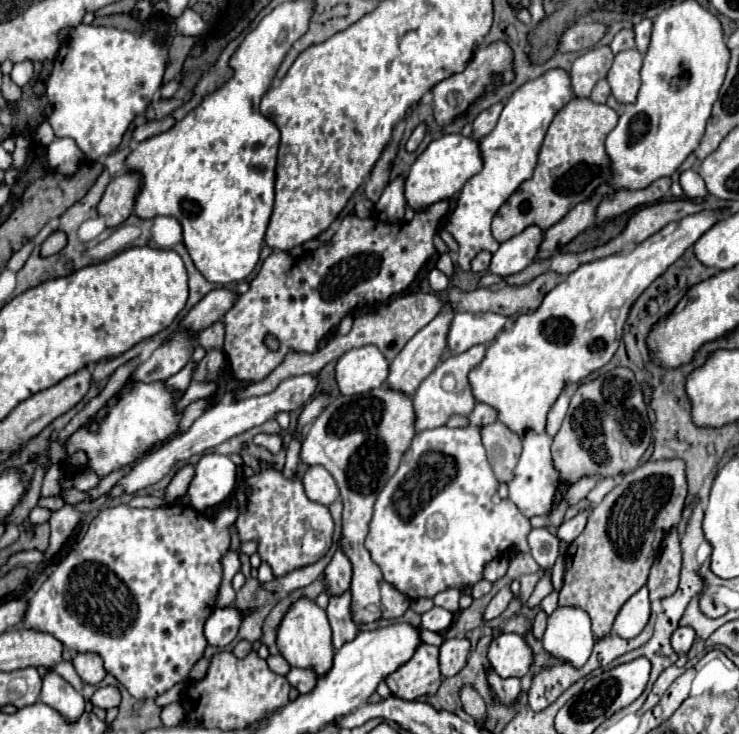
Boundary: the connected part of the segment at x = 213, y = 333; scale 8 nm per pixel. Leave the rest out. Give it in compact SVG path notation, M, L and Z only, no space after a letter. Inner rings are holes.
M218 320L212 326L208 326L206 330L202 330L198 334L198 344L210 352L210 350L222 350L224 348L224 324Z

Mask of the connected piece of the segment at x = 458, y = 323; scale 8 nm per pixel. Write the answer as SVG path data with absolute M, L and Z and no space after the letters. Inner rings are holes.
M494 312L456 314L448 330L448 352L462 354L476 344L488 344L506 326L506 318Z

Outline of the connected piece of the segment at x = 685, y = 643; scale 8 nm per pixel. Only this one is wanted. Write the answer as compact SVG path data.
M680 626L680 628L672 634L672 648L674 648L674 652L676 652L676 654L686 654L686 652L692 648L694 638L696 638L696 634L694 634L692 628L688 628L688 626L682 628L682 626Z

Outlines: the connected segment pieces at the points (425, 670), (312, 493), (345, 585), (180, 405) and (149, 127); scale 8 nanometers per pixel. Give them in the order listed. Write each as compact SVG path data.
M422 644L420 650L400 670L386 678L390 692L402 700L416 700L420 696L436 694L442 684L438 666L438 648Z
M310 466L306 470L302 482L306 488L306 496L324 506L332 504L340 496L334 478L330 476L330 472L324 466Z
M338 548L332 556L330 564L324 570L324 586L328 596L342 596L350 588L352 580L352 564L344 556L344 552Z
M190 382L190 388L186 390L186 394L184 394L184 398L177 402L176 404L176 412L183 413L184 408L190 404L190 402L194 402L194 400L198 400L198 398L206 398L206 396L210 396L212 392L216 390L216 384L204 384L204 382Z
M166 116L166 118L162 118L162 120L146 122L146 124L138 126L138 128L134 128L132 140L134 140L134 142L142 142L142 140L146 140L146 138L150 138L150 136L156 136L156 134L160 134L160 132L166 132L166 130L172 128L172 126L174 126L174 118L172 118L172 116Z

